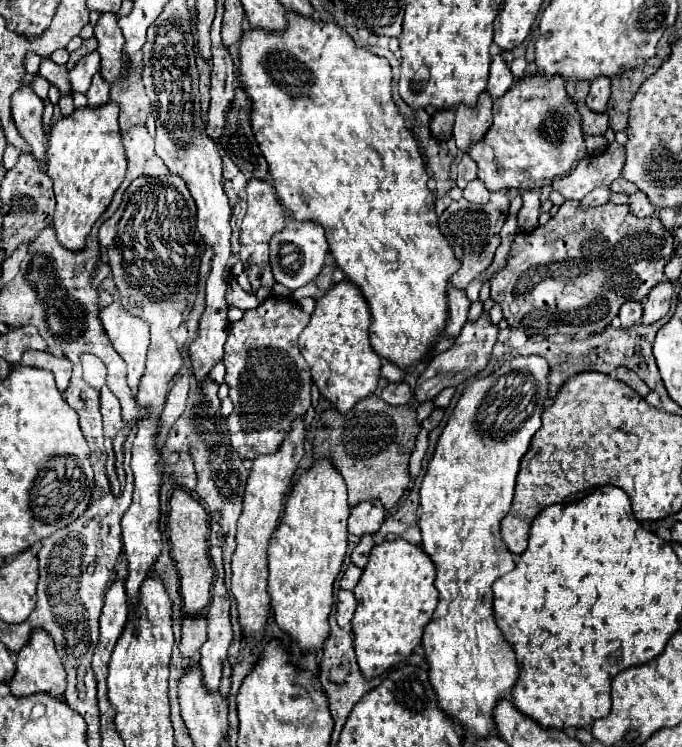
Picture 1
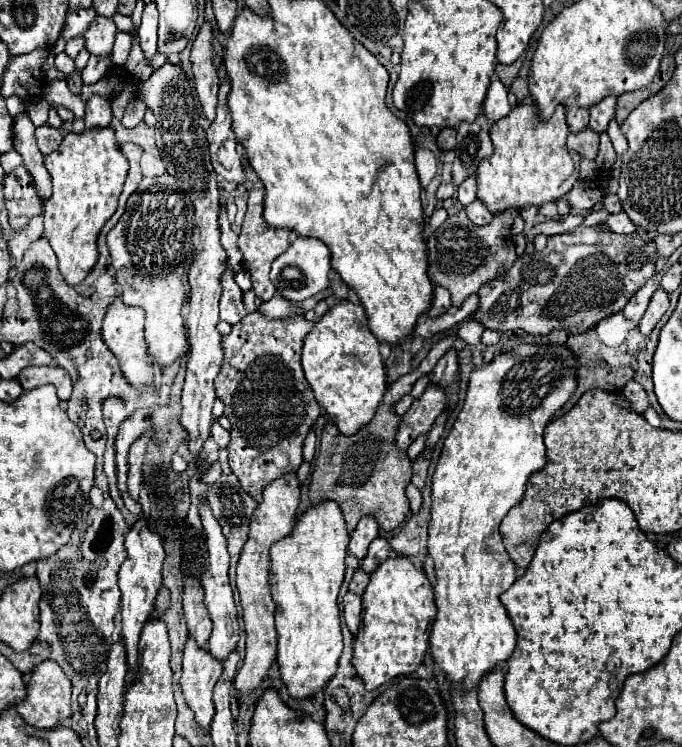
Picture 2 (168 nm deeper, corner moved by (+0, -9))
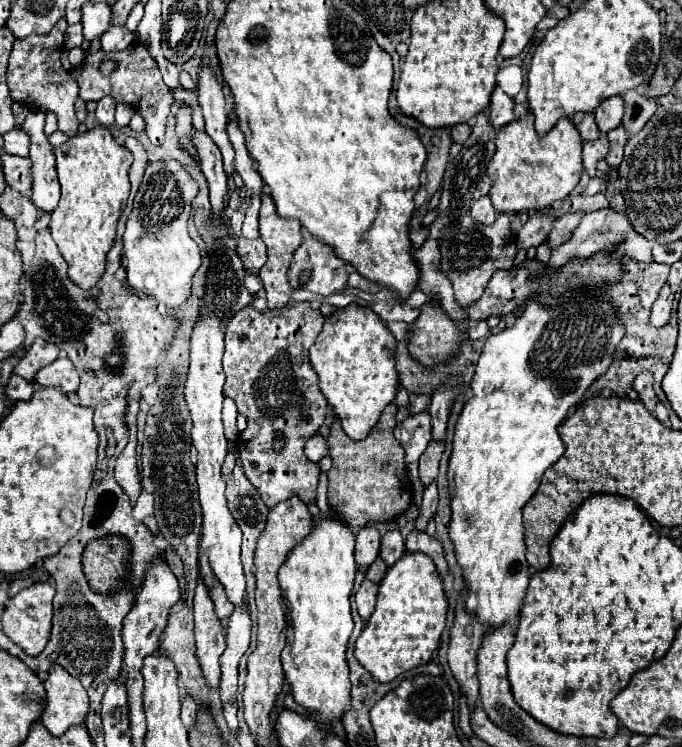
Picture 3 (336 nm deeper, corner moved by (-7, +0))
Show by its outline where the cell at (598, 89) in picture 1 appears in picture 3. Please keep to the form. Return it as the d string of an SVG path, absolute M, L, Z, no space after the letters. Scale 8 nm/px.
M611 96L605 100L597 110L595 110L595 122L601 132L609 132L621 124L623 118L623 98L621 96Z

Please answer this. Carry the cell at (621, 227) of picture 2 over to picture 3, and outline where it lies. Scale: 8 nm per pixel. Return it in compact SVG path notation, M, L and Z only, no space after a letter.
M605 208L585 214L571 238L551 252L551 258L545 266L547 270L559 270L573 258L589 258L603 248L615 246L629 230L631 224L623 212Z

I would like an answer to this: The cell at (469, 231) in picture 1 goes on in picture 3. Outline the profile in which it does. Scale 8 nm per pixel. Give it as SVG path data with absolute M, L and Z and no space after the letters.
M499 214L495 224L483 226L471 220L471 216L463 216L459 224L449 226L443 232L441 240L441 272L451 280L455 300L461 306L469 306L483 294L487 282L497 270L509 270L513 266L517 254L515 236L509 230L509 216Z

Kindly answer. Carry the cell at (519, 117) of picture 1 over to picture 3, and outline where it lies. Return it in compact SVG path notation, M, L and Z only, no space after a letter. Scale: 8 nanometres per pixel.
M527 112L523 120L511 122L497 132L497 152L487 166L487 176L493 180L489 192L493 208L499 214L533 212L551 206L555 200L565 200L579 184L583 172L581 164L581 136L571 120L563 118L555 128L539 138L533 128L533 114Z

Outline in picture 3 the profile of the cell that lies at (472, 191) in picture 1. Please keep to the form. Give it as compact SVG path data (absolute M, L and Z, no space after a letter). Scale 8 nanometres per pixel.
M483 196L483 198L479 198L479 200L473 200L473 204L471 204L471 218L473 218L475 222L479 222L479 224L485 224L485 226L495 222L497 212L495 212L489 196Z

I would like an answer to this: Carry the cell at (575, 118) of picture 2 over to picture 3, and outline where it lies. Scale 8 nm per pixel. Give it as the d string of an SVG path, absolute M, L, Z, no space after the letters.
M575 114L573 124L579 130L583 140L597 140L599 138L599 128L595 124L593 114Z

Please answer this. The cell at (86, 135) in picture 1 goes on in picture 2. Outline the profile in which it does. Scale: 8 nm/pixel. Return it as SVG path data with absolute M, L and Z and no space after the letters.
M84 129L82 133L66 133L62 145L44 159L44 165L52 177L52 195L44 201L44 237L50 241L56 257L58 267L68 285L78 285L90 273L98 259L96 239L104 223L114 215L118 207L118 195L122 193L122 185L128 173L128 159L116 145L114 129Z

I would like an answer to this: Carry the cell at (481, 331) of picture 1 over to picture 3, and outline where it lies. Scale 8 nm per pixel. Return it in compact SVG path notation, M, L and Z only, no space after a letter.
M421 412L417 416L409 416L405 422L401 422L395 428L395 438L405 450L405 466L409 470L411 482L419 478L417 464L419 456L425 452L427 444L431 442L431 416L429 412Z

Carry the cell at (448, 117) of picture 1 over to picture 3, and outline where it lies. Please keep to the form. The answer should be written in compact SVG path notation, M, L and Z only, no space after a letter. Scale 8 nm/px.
M455 124L453 128L451 128L451 138L453 138L453 142L465 142L467 138L469 138L469 134L471 134L471 126L469 124Z

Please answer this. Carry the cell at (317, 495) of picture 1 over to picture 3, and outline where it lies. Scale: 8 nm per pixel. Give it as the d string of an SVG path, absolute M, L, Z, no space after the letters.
M321 520L311 530L307 540L303 540L303 544L291 550L289 558L279 570L279 584L289 606L289 620L291 620L291 630L293 630L291 642L281 654L285 678L291 686L291 694L295 702L315 712L321 728L329 728L333 720L341 720L343 714L351 708L351 686L349 686L349 668L345 660L345 648L353 632L353 618L351 618L351 606L349 606L355 572L357 572L357 564L353 560L353 546L355 546L355 536L347 528L345 522Z

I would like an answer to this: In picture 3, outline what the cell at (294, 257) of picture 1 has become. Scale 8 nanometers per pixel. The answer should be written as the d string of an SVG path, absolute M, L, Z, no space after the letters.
M305 238L295 250L287 272L293 288L303 288L319 296L343 292L347 288L347 264L335 256L331 246Z

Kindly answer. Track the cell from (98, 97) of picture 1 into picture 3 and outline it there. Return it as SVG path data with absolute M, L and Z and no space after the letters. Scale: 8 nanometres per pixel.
M105 96L97 102L97 110L95 116L99 120L101 126L111 126L115 120L115 100L111 96Z

